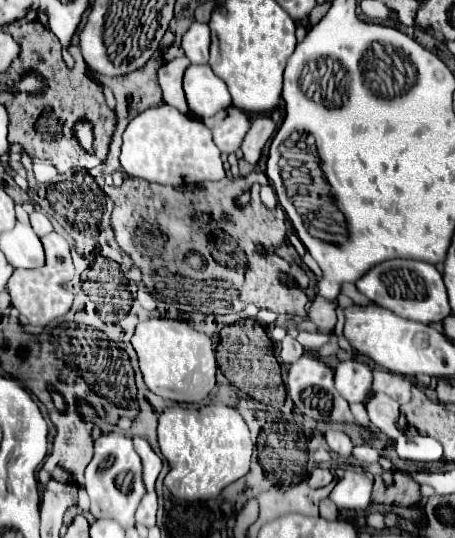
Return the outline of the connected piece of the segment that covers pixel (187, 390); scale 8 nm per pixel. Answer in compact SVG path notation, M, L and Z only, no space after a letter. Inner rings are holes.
M147 319L137 325L131 343L137 351L145 385L155 395L177 403L197 403L215 387L217 361L213 343L205 333L195 331L189 323L173 319Z

